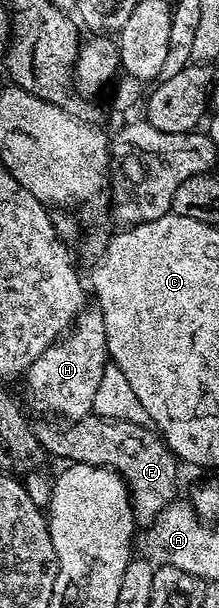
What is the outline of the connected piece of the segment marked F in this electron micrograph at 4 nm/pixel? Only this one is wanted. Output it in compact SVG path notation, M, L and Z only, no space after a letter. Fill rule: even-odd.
M93 415L63 424L63 429L57 429L53 423L55 424L50 419L37 422L36 432L42 448L47 454L54 456L55 453L58 457L67 457L67 462L103 465L105 469L112 469L120 474L130 488L135 526L148 527L179 496L180 462L153 428L131 421L109 421L106 417Z

